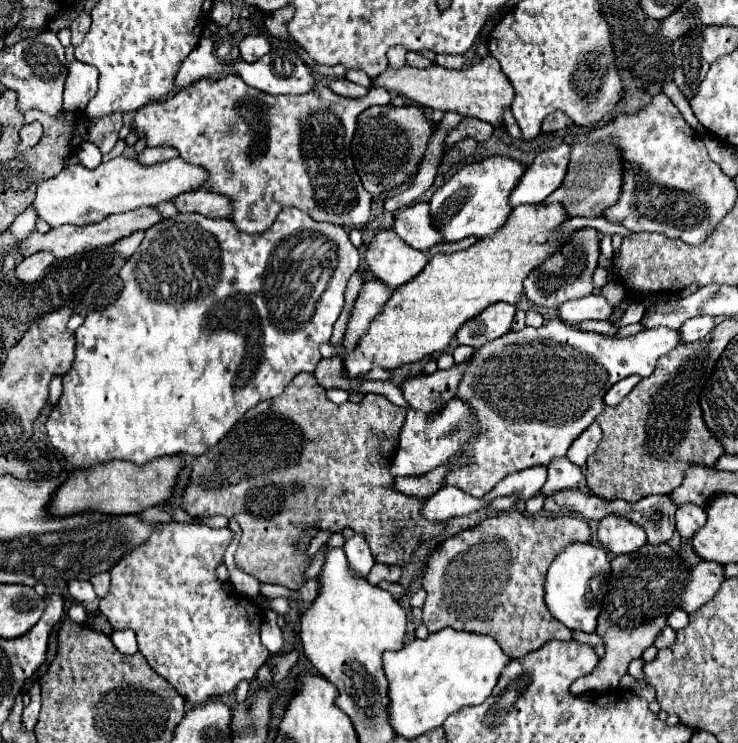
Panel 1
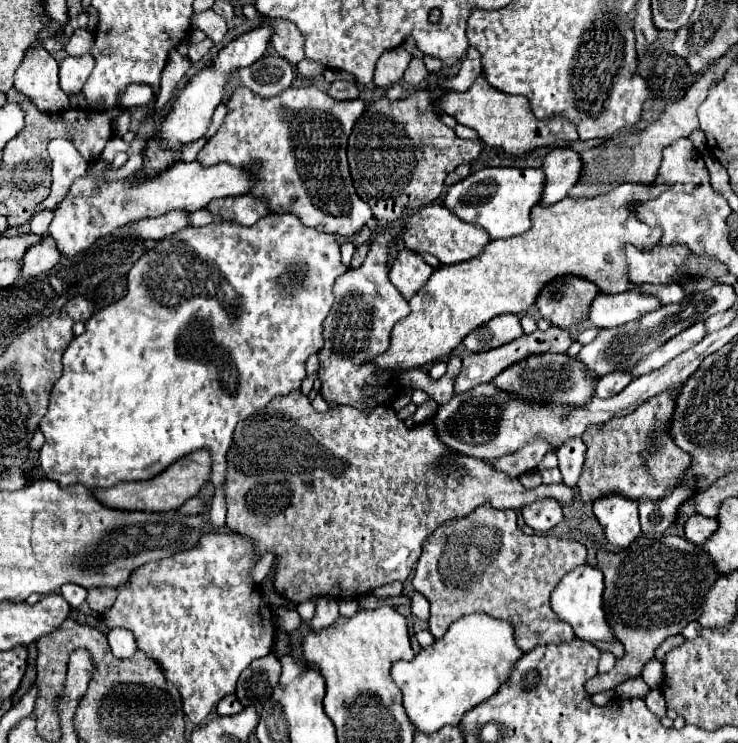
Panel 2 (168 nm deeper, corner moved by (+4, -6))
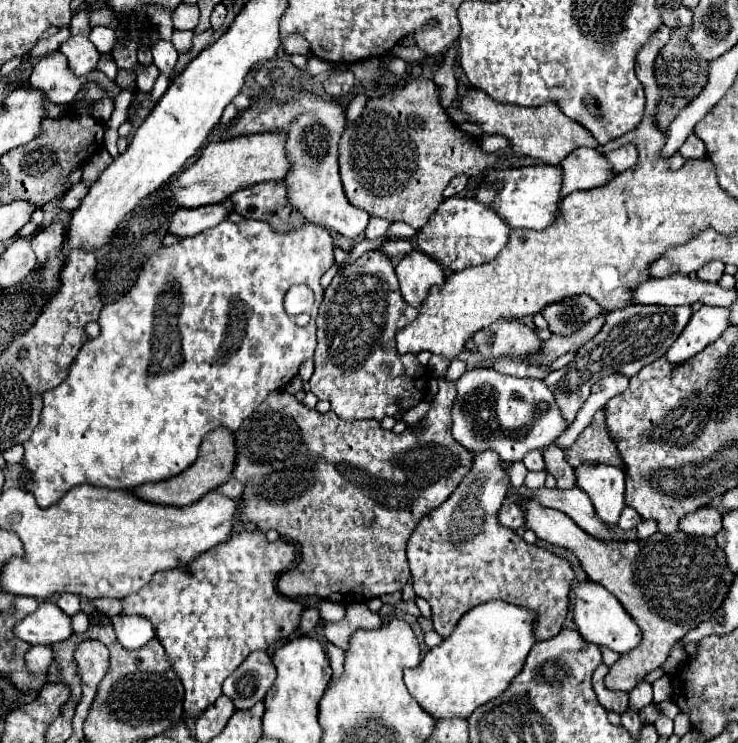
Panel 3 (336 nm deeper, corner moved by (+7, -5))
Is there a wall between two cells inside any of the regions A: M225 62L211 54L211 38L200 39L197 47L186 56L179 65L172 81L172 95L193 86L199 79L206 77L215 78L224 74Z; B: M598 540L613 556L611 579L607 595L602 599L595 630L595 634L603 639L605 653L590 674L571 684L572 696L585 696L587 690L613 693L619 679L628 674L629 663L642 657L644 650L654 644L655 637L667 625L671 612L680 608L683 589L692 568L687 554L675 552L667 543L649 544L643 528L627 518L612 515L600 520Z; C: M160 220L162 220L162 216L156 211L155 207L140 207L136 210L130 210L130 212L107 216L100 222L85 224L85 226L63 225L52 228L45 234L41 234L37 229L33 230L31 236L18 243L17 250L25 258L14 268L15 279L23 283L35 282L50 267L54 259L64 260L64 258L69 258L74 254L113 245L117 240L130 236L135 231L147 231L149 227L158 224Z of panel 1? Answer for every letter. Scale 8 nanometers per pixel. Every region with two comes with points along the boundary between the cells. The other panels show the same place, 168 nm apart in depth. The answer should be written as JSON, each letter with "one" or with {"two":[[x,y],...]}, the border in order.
{"A":"one","B":{"two":[[647,543],[634,552],[613,556]]},"C":{"two":[[25,257],[36,251],[47,250],[54,258]]}}

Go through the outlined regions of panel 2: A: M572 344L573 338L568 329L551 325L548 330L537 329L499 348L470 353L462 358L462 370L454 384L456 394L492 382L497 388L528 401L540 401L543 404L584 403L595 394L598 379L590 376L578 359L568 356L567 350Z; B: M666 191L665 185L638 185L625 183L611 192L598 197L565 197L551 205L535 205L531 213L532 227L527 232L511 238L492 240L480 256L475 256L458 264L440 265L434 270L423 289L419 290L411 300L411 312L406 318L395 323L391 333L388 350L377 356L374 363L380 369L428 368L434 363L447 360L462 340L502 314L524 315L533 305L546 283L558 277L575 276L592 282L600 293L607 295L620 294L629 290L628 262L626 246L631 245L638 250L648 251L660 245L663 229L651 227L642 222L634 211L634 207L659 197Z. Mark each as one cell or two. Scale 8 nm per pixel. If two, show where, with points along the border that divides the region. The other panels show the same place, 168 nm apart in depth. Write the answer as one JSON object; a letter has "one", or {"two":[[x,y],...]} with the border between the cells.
{"A":{"two":[[566,353],[547,352],[531,354],[503,369],[491,381]]},"B":"one"}

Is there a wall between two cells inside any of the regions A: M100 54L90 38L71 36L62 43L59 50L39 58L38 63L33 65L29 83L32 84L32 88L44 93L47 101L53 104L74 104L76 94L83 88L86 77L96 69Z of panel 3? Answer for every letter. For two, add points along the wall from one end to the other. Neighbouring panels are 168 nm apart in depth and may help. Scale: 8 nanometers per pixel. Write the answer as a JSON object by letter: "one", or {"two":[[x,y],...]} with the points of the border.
{"A":{"two":[[59,49],[67,62],[68,69],[74,75],[85,79]]}}

